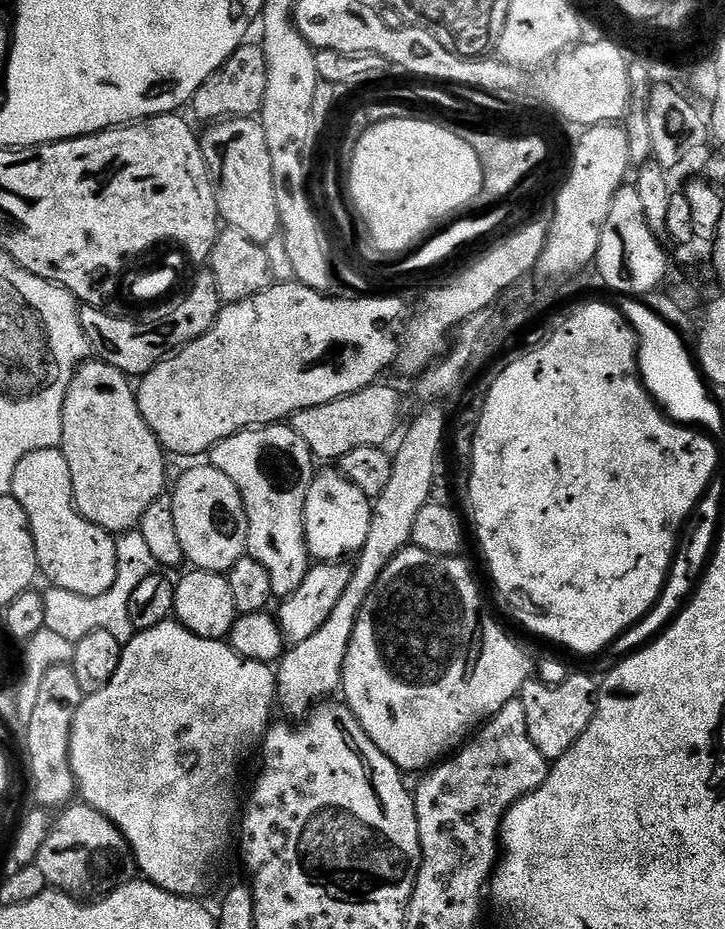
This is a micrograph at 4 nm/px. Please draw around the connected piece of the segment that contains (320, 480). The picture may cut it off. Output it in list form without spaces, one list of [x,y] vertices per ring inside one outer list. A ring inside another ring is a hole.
[[[338,470],[332,472],[317,471],[310,482],[310,490],[306,494],[304,507],[304,533],[308,543],[308,554],[316,562],[340,562],[351,554],[359,553],[366,542],[366,534],[370,534],[370,518],[372,517],[373,501],[354,482],[350,482]]]

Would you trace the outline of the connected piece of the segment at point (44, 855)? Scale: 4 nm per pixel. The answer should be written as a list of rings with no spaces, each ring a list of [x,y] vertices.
[[[83,802],[67,805],[55,817],[50,838],[38,850],[35,864],[55,891],[77,898],[103,898],[138,876],[136,860],[126,838],[112,820]]]

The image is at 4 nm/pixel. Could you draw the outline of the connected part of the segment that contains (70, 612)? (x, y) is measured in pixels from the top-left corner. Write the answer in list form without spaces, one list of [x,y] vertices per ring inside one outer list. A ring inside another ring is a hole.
[[[138,530],[117,535],[116,549],[118,550],[118,578],[106,594],[102,594],[98,598],[86,598],[55,586],[47,589],[48,592],[45,591],[43,597],[46,610],[46,628],[63,636],[74,645],[82,638],[86,638],[87,634],[98,630],[106,630],[122,646],[133,639],[136,629],[130,622],[130,614],[128,613],[130,598],[134,594],[134,590],[138,590],[138,586],[142,586],[142,582],[146,582],[146,578],[154,575],[158,565],[154,554],[150,554],[150,549]]]

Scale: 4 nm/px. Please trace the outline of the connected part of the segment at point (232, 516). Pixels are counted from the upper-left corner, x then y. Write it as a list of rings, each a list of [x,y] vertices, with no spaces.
[[[204,462],[201,468],[182,473],[170,495],[174,506],[174,530],[178,530],[185,561],[202,572],[227,574],[248,550],[248,519],[238,486],[234,486],[222,470]]]

